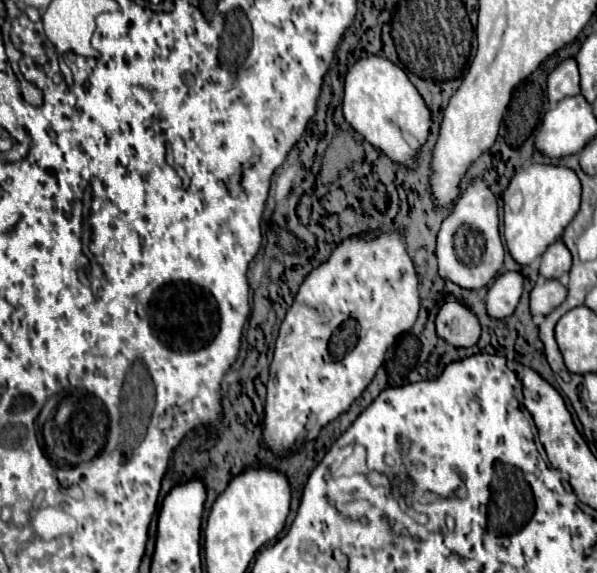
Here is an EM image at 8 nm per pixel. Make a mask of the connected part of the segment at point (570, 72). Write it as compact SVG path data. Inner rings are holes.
M568 58L560 62L550 74L548 74L548 100L550 104L558 104L566 96L580 94L580 76L578 76L578 64L574 58Z

